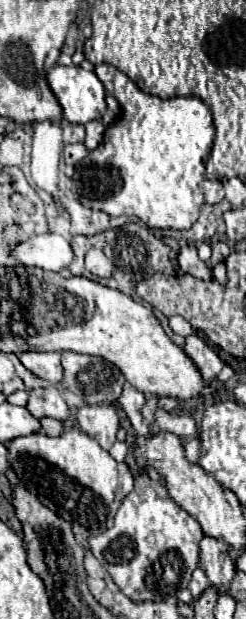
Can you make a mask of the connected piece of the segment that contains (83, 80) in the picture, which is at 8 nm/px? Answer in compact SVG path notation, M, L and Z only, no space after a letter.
M57 65L47 73L47 81L63 109L63 121L85 125L103 117L107 109L105 87L93 71Z

